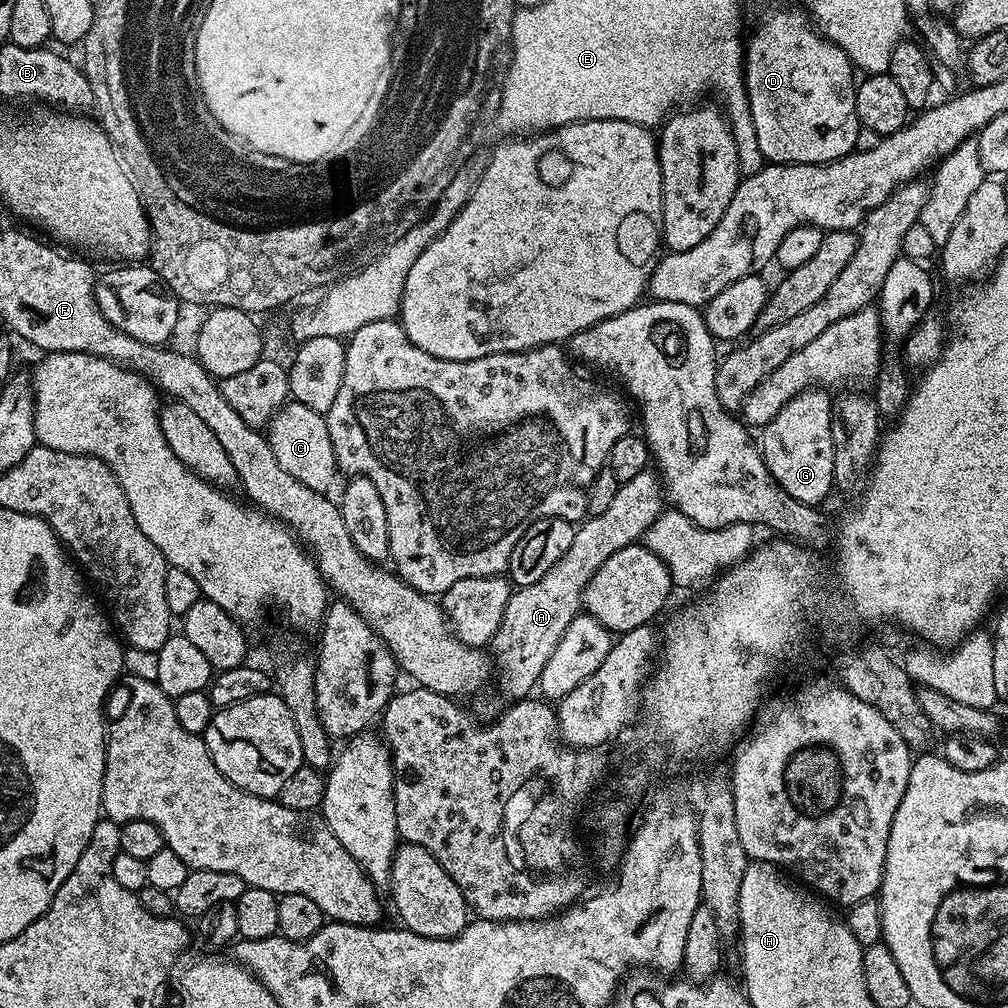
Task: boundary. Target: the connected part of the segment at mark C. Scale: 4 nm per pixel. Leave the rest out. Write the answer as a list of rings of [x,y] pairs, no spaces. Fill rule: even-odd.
[[[289,402],[276,411],[276,416],[267,426],[266,435],[270,450],[274,450],[274,458],[278,458],[278,466],[282,466],[286,474],[294,474],[302,486],[310,486],[310,490],[315,492],[329,491],[328,487],[338,477],[338,469],[328,421],[321,413],[310,410],[310,406]]]

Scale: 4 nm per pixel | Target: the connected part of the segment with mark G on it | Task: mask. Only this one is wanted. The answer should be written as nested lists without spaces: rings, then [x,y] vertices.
[[[816,386],[808,388],[790,398],[758,436],[758,447],[770,474],[774,474],[778,486],[782,486],[790,498],[798,498],[803,504],[823,505],[828,491],[834,488],[833,403],[827,391]]]

